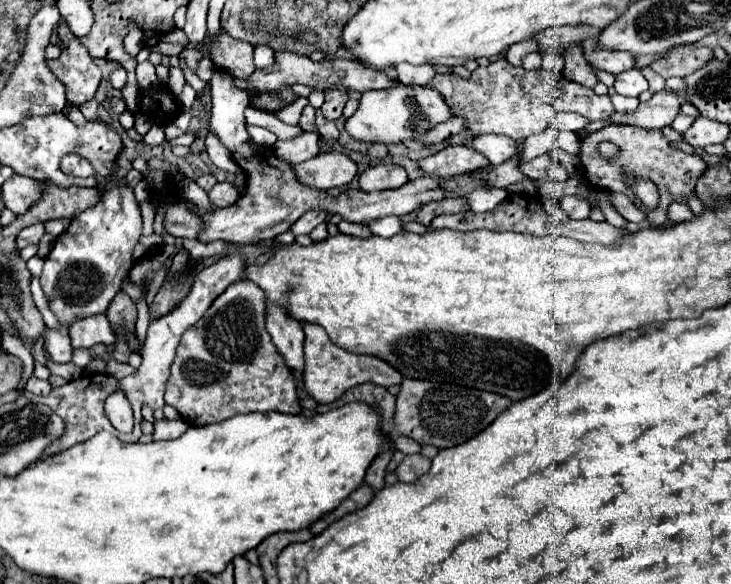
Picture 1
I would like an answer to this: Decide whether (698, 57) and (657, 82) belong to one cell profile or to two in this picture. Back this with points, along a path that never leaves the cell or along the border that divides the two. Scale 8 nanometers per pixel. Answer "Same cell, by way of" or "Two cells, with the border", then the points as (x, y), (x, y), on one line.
Two cells, with the border (649, 66), (650, 68), (652, 68), (652, 70), (654, 70), (654, 72), (658, 72), (660, 76), (663, 76), (666, 79)

